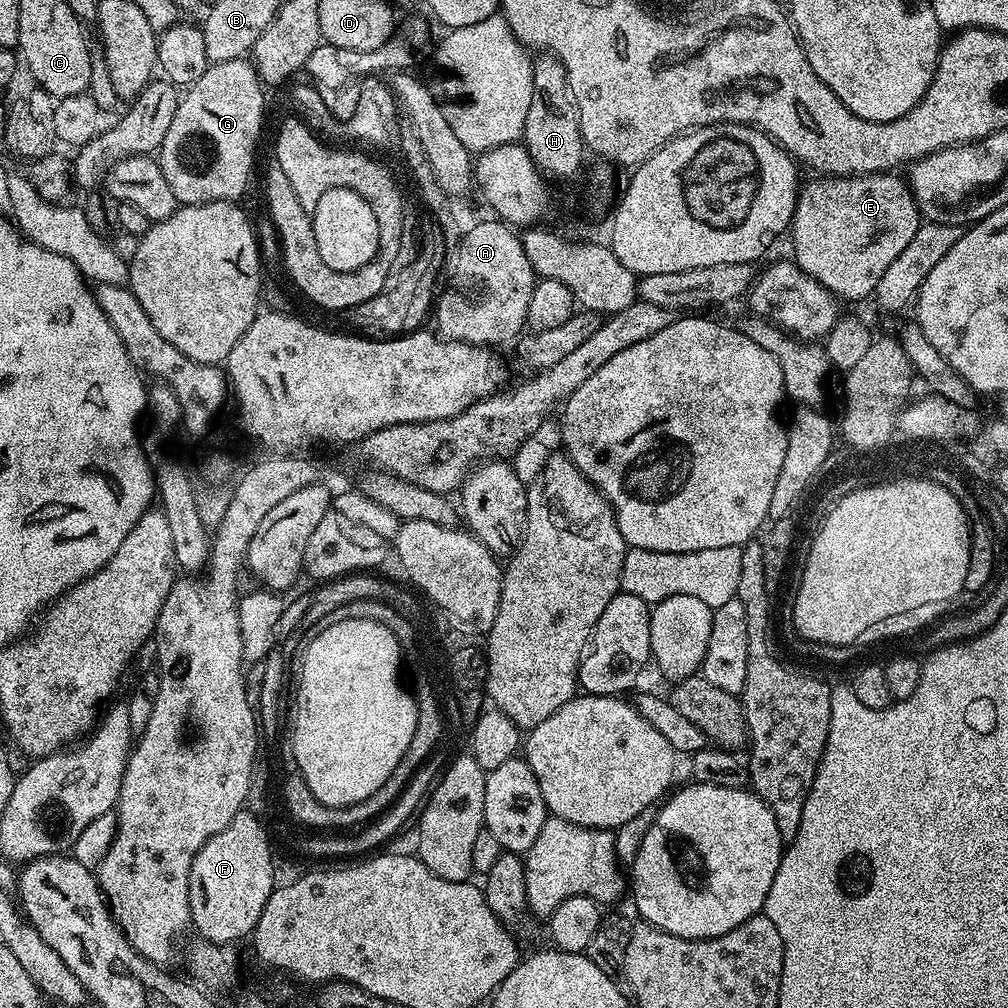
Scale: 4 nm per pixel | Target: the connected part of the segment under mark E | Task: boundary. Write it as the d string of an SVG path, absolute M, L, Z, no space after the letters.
M887 172L812 179L816 180L799 189L792 215L794 262L841 301L871 297L890 262L921 226L922 213L912 190L901 177Z

